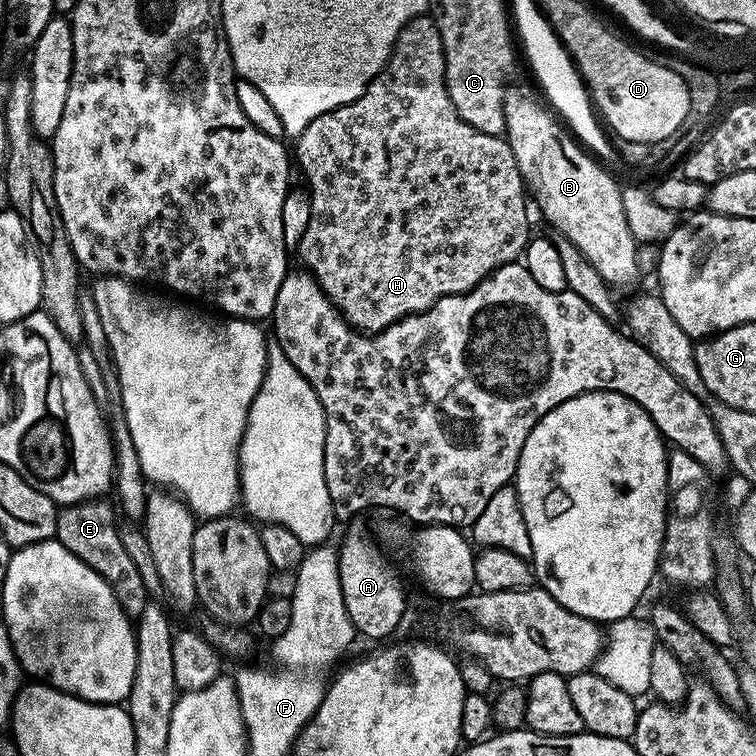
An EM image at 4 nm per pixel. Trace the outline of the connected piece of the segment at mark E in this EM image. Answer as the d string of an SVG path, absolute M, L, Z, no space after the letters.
M108 498L83 500L80 504L61 507L56 513L55 539L59 540L62 546L66 546L66 550L70 550L74 558L86 562L86 566L93 568L107 582L114 598L118 598L118 606L122 606L129 618L139 618L150 602L150 595L142 584L138 567L134 566L130 554L126 554L125 548L122 547L116 516L118 517L117 509Z

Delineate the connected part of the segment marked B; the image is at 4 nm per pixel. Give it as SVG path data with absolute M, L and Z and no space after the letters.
M505 91L504 136L510 150L514 150L514 162L518 162L518 170L522 174L535 207L536 204L540 207L541 214L557 228L555 231L559 235L574 242L574 246L578 246L578 250L582 250L582 254L586 254L590 266L594 266L594 270L598 270L598 274L609 286L634 283L640 276L636 261L638 241L630 234L630 226L626 226L626 214L622 210L621 185L616 185L615 178L603 168L605 165L593 159L569 135L565 125L547 107L544 108L539 108L530 97L523 96L520 92Z

